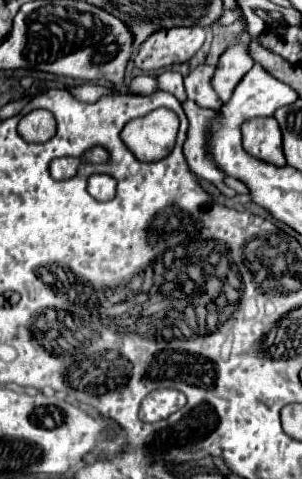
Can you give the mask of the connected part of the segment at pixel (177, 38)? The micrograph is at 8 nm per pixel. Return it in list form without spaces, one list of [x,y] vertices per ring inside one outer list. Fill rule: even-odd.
[[[174,27],[158,31],[140,45],[134,63],[144,73],[154,73],[174,63],[190,61],[202,47],[204,39],[206,31],[202,27]]]

